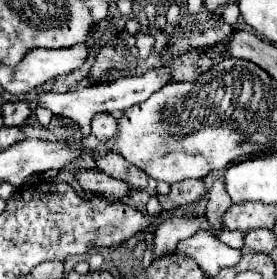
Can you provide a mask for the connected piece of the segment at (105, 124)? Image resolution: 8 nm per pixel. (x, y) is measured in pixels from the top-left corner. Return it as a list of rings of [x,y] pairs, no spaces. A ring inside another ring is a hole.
[[[96,114],[94,118],[92,118],[92,134],[98,138],[102,138],[102,140],[106,140],[106,138],[112,138],[112,134],[116,134],[116,120],[114,120],[114,116],[112,114]]]

